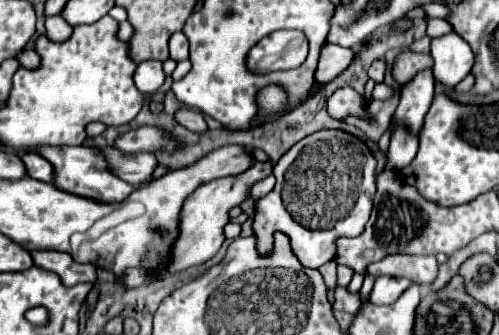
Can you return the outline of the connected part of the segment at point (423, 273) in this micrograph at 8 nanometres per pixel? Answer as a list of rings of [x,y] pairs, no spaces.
[[[393,255],[381,259],[381,263],[371,263],[367,273],[373,277],[391,275],[405,277],[415,285],[431,285],[437,279],[439,263],[435,257],[413,257],[413,255]]]

